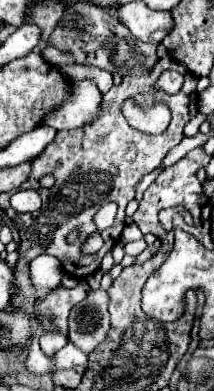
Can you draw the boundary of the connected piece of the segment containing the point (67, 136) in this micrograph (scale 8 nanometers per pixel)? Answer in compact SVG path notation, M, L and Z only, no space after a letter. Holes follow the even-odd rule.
M164 56L156 62L152 72L148 72L144 76L138 76L138 78L136 76L124 76L118 86L112 86L110 92L104 94L102 118L98 118L92 126L86 126L82 130L60 130L56 140L44 150L44 160L46 160L44 174L54 174L56 184L50 190L40 188L42 206L32 214L24 214L24 226L20 226L20 230L22 230L22 234L32 232L32 238L22 238L22 242L32 244L32 250L18 250L20 258L30 262L38 254L52 254L62 262L64 270L78 280L84 280L92 272L96 272L100 268L100 262L102 262L104 254L118 242L120 232L126 226L126 222L124 222L126 206L128 206L130 200L134 200L138 182L142 180L144 174L148 174L148 170L152 172L154 168L160 166L160 162L164 160L168 150L174 148L184 138L186 122L198 114L196 84L198 84L198 78L194 78L184 68L184 64L178 64L170 56ZM164 70L186 72L182 92L178 92L176 96L154 91L154 85ZM147 97L151 98L152 102L164 102L172 112L170 126L162 134L144 134L144 132L132 128L122 114L124 100L134 98L136 103L147 108L149 107ZM108 202L118 204L116 220L110 228L100 232L100 236L104 238L104 246L96 254L84 254L82 244L86 242L88 236L98 232L98 228L94 224L94 214L98 212L100 206L104 206ZM74 228L80 228L84 236L82 236L80 244L68 246L66 244L66 234L72 232Z

